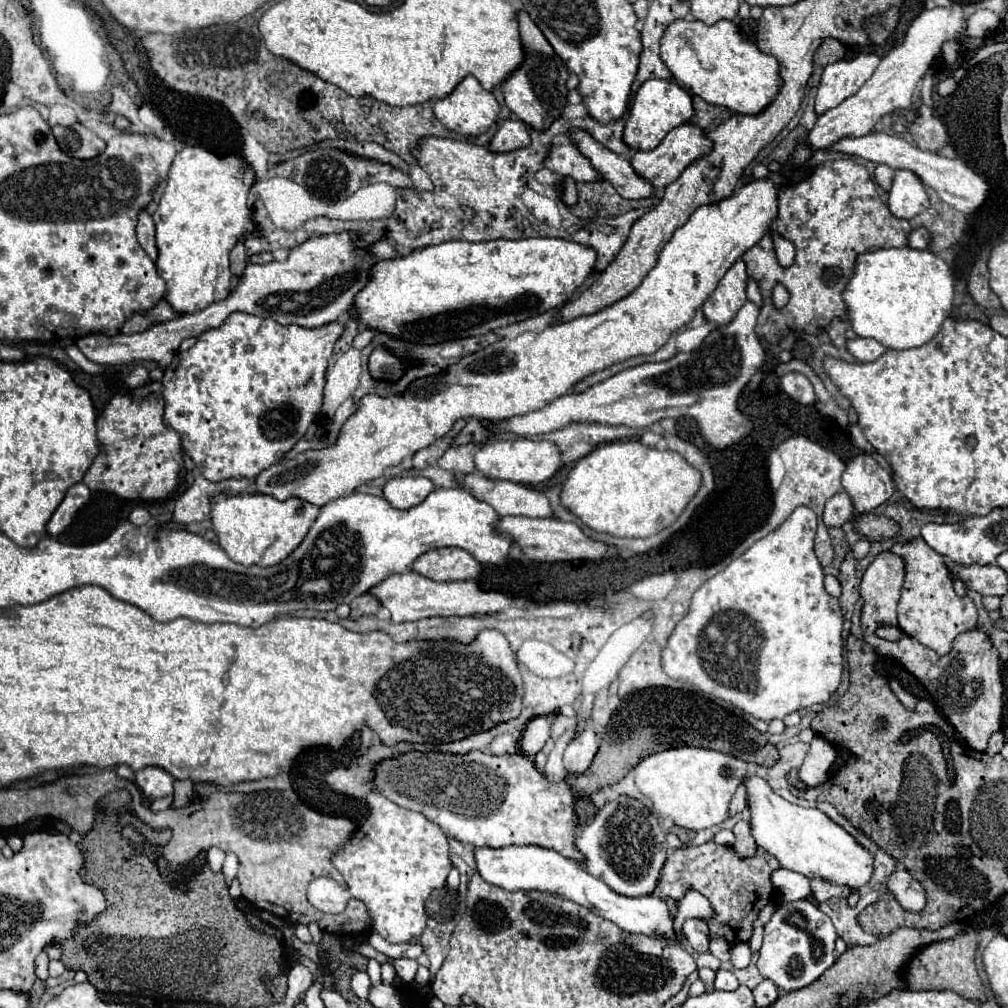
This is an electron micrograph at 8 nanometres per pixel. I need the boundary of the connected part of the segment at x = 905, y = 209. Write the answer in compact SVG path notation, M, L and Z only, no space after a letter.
M895 170L887 206L895 218L911 220L913 216L929 208L929 196L925 192L925 186L913 172Z

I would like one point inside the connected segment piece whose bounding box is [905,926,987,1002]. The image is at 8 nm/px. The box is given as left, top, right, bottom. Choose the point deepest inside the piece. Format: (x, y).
(950, 965)

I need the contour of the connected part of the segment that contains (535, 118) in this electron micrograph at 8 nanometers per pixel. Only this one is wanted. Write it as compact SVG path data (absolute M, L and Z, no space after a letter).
M525 12L519 14L519 28L521 28L521 40L523 40L523 48L525 48L525 62L519 70L515 70L505 80L505 84L501 88L503 88L505 104L509 106L509 110L521 122L525 122L529 128L543 132L559 118L557 114L567 106L569 90L567 90L565 82L569 78L569 70L561 62L561 58L555 56L547 38L541 34L541 30L531 22L531 18Z

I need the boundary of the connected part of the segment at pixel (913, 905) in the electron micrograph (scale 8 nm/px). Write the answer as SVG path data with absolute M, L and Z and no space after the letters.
M901 866L897 868L897 874L889 878L889 890L897 898L897 902L909 912L921 912L927 904L925 888Z

